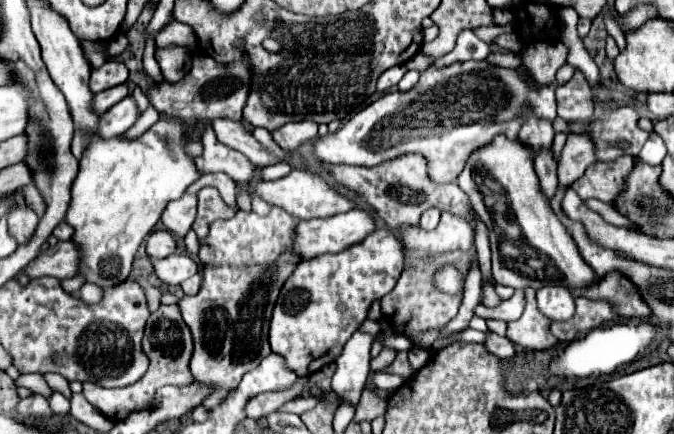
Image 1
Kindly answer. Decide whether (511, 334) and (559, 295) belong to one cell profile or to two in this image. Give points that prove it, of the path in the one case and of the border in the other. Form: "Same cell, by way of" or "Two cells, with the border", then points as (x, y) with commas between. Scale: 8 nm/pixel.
Two cells, with the border (535, 291), (538, 310), (540, 310), (540, 312), (542, 312), (544, 316), (547, 316), (551, 321)

